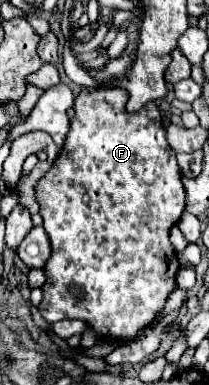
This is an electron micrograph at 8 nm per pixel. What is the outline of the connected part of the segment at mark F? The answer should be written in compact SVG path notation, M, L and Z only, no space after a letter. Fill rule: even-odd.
M96 89L96 91L82 91L76 101L74 101L74 119L70 121L70 131L66 135L64 147L58 153L58 159L54 161L52 169L40 179L40 183L36 185L36 199L40 203L40 215L44 219L44 229L50 237L50 259L44 265L44 273L46 273L46 283L42 285L44 291L44 299L40 303L40 315L52 323L52 321L64 321L64 319L78 319L84 321L90 329L94 329L100 339L104 341L122 341L122 339L134 339L138 333L142 333L144 329L148 329L156 317L162 313L162 309L166 307L166 299L178 289L178 281L176 281L176 273L180 269L176 251L168 239L170 227L178 223L178 219L184 213L184 205L186 205L186 191L182 187L180 181L180 171L178 171L178 163L176 163L176 155L172 151L172 147L168 145L166 139L166 129L162 127L162 115L158 111L158 107L154 103L144 105L138 113L128 113L126 111L126 101L128 101L128 93L124 89ZM74 283L76 287L82 289L80 295L70 293L68 285Z

